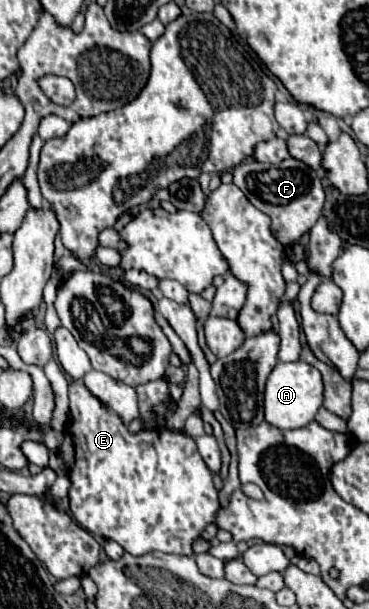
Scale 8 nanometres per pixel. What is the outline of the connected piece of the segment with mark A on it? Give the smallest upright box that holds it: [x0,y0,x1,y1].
[264,362,324,430]

